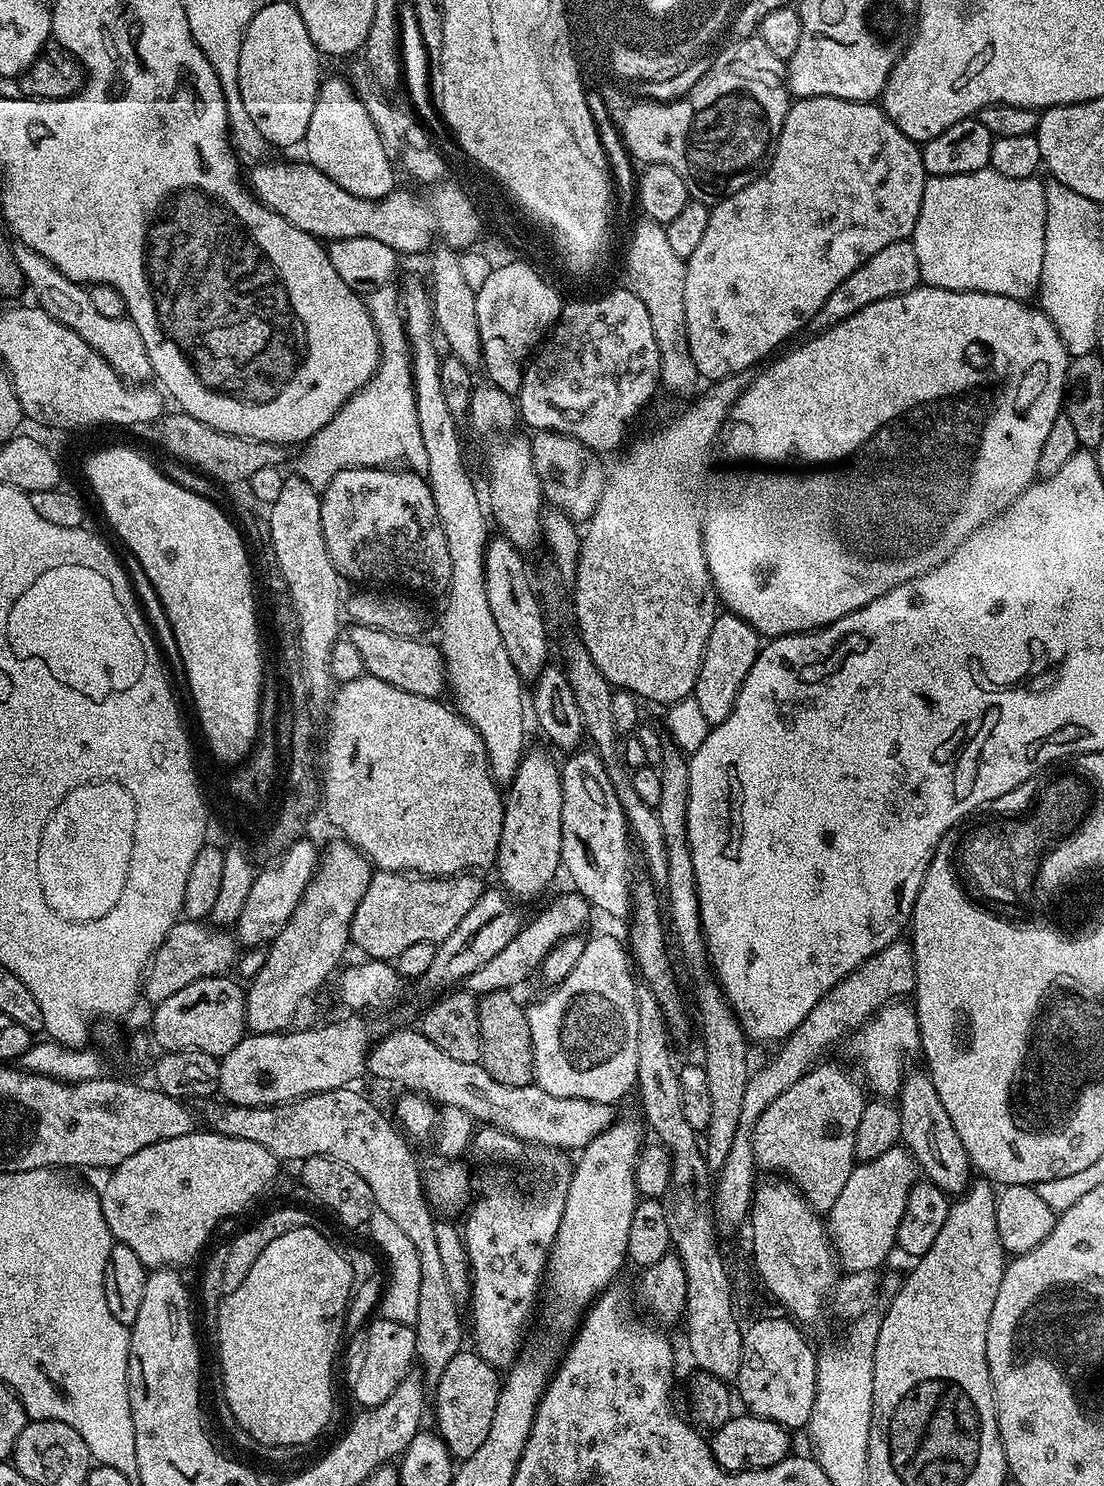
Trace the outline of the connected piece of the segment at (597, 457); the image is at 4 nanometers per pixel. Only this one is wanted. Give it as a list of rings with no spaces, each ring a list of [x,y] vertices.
[[[537,431],[531,437],[532,453],[534,454],[534,468],[541,484],[544,485],[544,499],[555,511],[564,512],[571,520],[586,522],[598,510],[598,501],[602,498],[604,481],[606,479],[606,464],[602,461],[601,453],[596,452],[590,446],[578,442],[578,438],[570,438],[561,432]]]

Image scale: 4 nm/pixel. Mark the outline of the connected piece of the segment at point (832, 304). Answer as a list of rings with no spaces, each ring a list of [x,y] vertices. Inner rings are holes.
[[[911,239],[890,242],[890,246],[882,246],[874,258],[866,258],[842,286],[837,286],[834,294],[822,302],[822,310],[814,314],[810,328],[813,333],[825,332],[826,329],[832,328],[838,322],[850,318],[862,306],[870,306],[870,302],[878,302],[882,298],[897,296],[903,292],[908,292],[911,288],[917,287],[921,283],[920,271],[918,270],[918,258],[914,254],[914,246]]]

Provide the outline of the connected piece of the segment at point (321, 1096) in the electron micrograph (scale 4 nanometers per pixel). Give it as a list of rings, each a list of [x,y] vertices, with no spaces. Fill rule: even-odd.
[[[355,1087],[326,1090],[318,1094],[304,1096],[300,1100],[292,1100],[288,1104],[275,1104],[261,1108],[247,1108],[237,1104],[221,1102],[216,1098],[203,1101],[204,1120],[209,1129],[222,1133],[230,1138],[242,1138],[250,1142],[258,1142],[258,1146],[266,1146],[281,1161],[296,1160],[302,1162],[311,1156],[329,1156],[354,1170],[358,1178],[366,1181],[366,1186],[376,1199],[375,1211],[387,1214],[410,1242],[414,1242],[414,1250],[418,1250],[418,1318],[414,1325],[416,1329],[416,1360],[424,1367],[422,1376],[429,1385],[435,1384],[442,1378],[442,1370],[462,1351],[463,1342],[466,1340],[466,1328],[460,1325],[461,1305],[457,1304],[454,1294],[450,1294],[450,1282],[446,1279],[446,1269],[442,1266],[442,1257],[438,1251],[438,1238],[434,1235],[434,1226],[437,1217],[430,1207],[422,1181],[422,1171],[416,1165],[416,1156],[407,1144],[405,1133],[395,1123],[392,1124],[363,1096],[355,1092]]]

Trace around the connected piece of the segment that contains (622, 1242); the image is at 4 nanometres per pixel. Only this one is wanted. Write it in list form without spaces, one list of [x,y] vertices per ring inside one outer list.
[[[620,1121],[613,1124],[607,1131],[596,1136],[594,1142],[585,1146],[579,1153],[580,1161],[575,1161],[572,1181],[568,1183],[568,1193],[562,1210],[562,1222],[558,1224],[558,1234],[549,1252],[546,1269],[548,1305],[544,1308],[544,1324],[552,1332],[571,1333],[579,1325],[589,1305],[615,1281],[612,1279],[628,1260],[630,1221],[634,1218],[634,1206],[638,1199],[635,1165],[642,1151],[641,1125],[637,1124]]]

